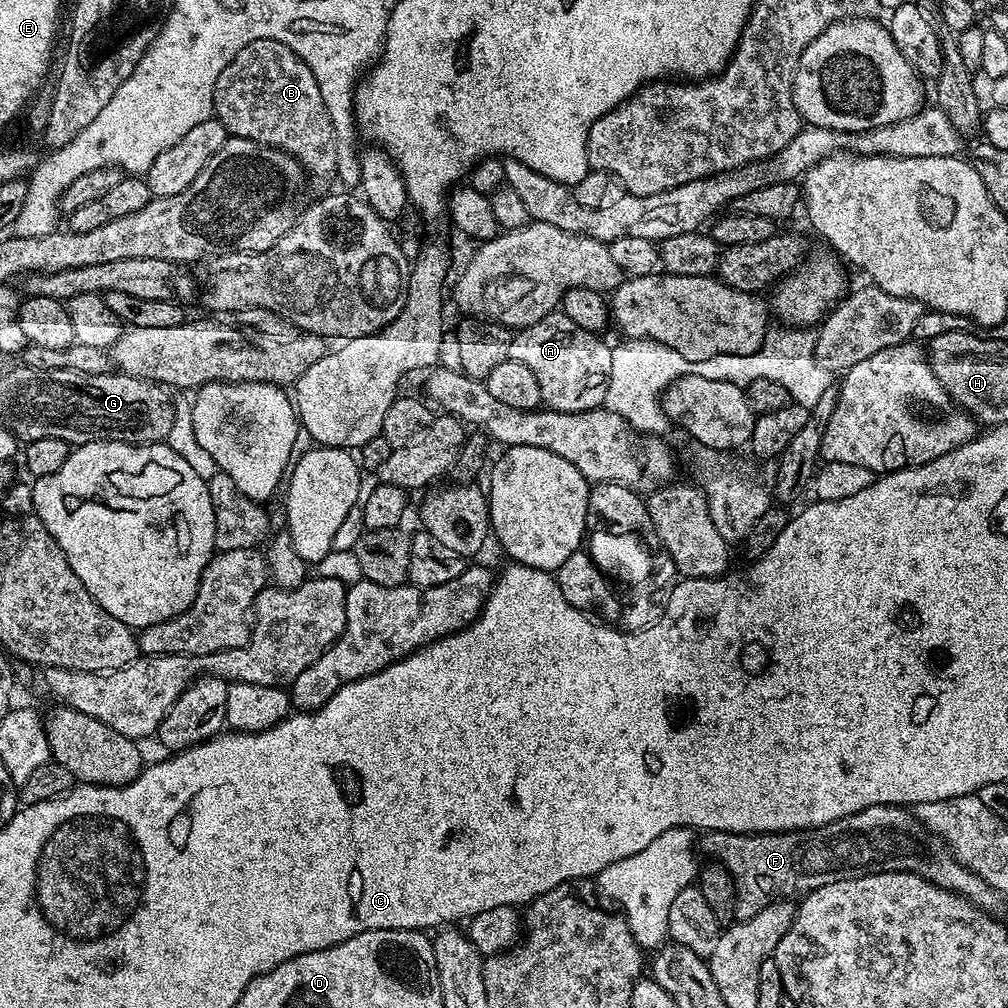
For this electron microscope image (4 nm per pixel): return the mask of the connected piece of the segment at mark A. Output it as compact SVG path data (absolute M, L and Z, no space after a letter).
M557 310L551 312L546 318L542 318L542 322L534 322L534 326L526 326L525 328L519 329L513 335L512 341L510 342L510 354L508 358L509 360L522 362L522 366L528 367L534 373L534 378L538 378L538 390L542 390L542 404L545 409L553 412L585 412L591 408L599 408L604 404L606 390L610 382L610 358L612 357L612 350L607 343L604 345L600 340L603 339L597 333L591 332L590 330L582 330L582 326L576 325L575 322L570 322L570 318L566 318L563 311Z

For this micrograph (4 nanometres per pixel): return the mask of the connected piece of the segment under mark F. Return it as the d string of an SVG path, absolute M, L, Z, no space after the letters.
M879 804L866 810L858 810L858 814L850 814L846 818L838 818L838 822L830 822L817 828L803 828L793 832L708 832L699 841L698 848L713 861L724 865L736 887L736 919L749 920L762 910L777 902L787 901L788 896L799 897L813 888L821 888L830 882L842 882L859 876L869 876L879 872L913 872L926 878L931 884L957 892L992 914L1002 902L1002 896L991 888L974 870L970 870L950 851L946 842L938 838L907 807L898 804Z

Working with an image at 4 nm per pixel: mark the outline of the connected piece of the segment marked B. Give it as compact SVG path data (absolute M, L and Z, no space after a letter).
M254 39L240 48L238 54L219 72L214 84L215 119L222 122L229 135L258 142L267 148L290 153L308 171L309 179L322 184L336 177L337 155L334 149L333 123L326 111L322 92L310 68L285 43L277 39Z

